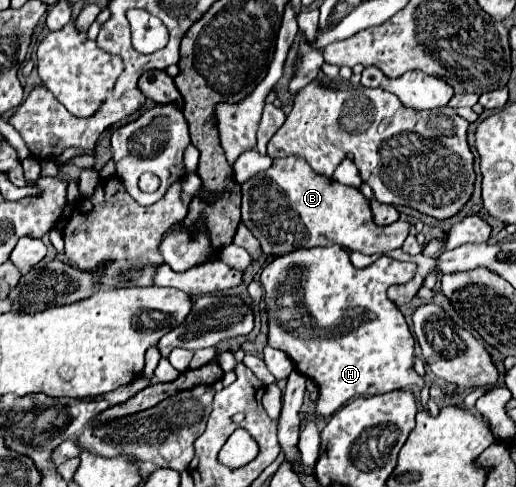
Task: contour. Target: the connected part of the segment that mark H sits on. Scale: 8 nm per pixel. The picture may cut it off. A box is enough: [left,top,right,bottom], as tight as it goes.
[260,245,420,419]

